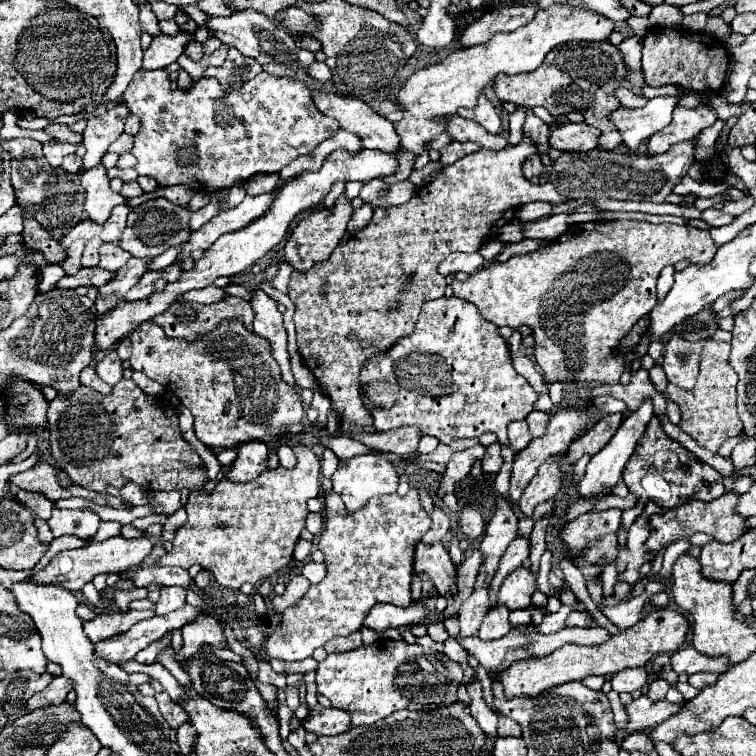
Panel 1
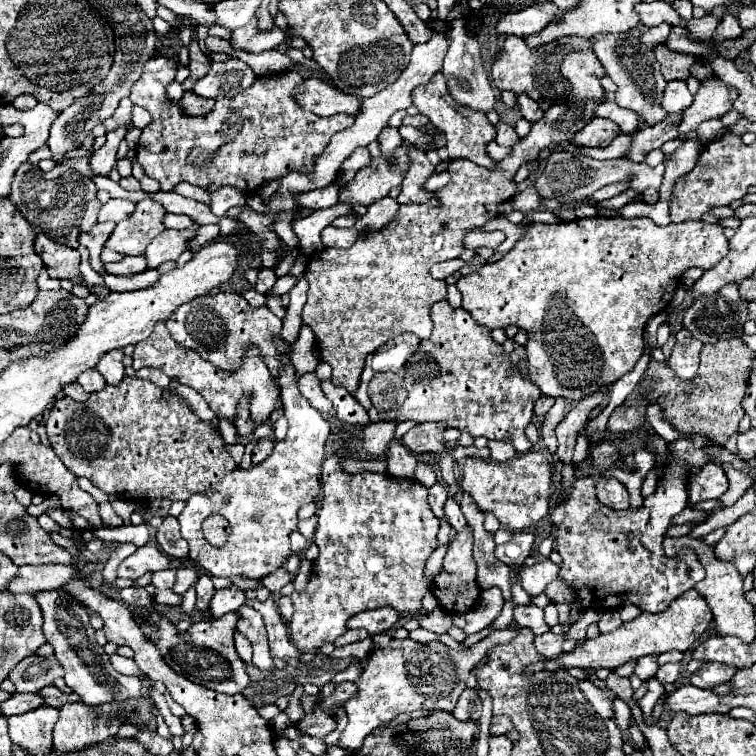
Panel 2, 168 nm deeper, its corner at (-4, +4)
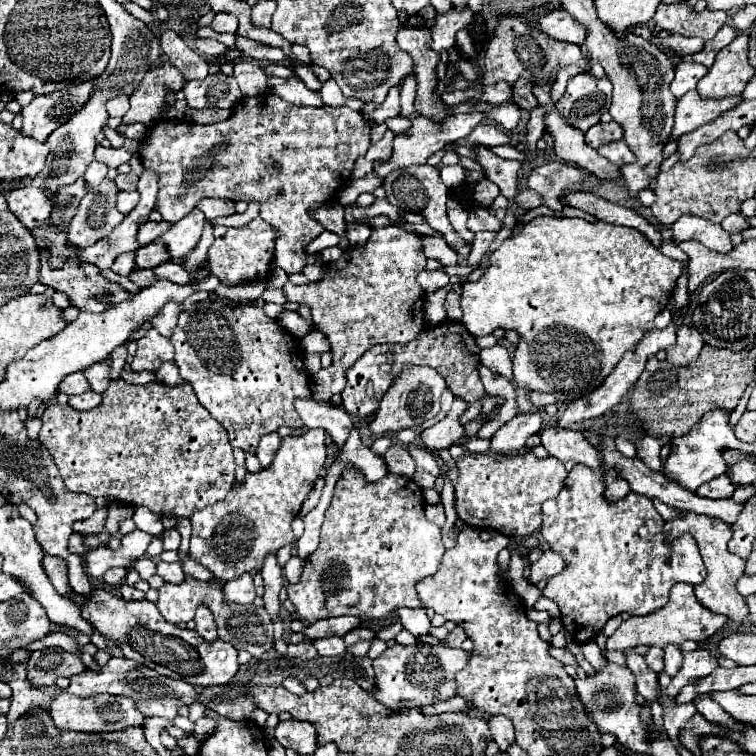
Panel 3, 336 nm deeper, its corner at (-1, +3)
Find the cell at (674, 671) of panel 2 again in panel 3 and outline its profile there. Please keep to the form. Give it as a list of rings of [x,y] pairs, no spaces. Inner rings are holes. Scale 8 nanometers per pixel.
[[[668,645],[664,651],[666,651],[664,673],[670,675],[670,677],[674,677],[680,671],[680,667],[682,667],[682,653],[680,653],[680,649],[676,645]]]

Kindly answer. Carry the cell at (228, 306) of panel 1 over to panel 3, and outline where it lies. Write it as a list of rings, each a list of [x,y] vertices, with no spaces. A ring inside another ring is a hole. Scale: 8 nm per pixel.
[[[208,299],[196,309],[186,309],[180,313],[178,325],[174,327],[170,341],[176,349],[174,361],[180,369],[180,375],[190,381],[202,407],[206,407],[208,413],[224,425],[224,429],[228,431],[228,439],[234,447],[254,451],[262,435],[272,433],[282,425],[294,429],[302,427],[292,403],[296,397],[310,395],[310,377],[306,373],[298,341],[292,339],[292,335],[282,329],[276,319],[270,319],[254,303],[240,303],[230,307],[222,299]]]

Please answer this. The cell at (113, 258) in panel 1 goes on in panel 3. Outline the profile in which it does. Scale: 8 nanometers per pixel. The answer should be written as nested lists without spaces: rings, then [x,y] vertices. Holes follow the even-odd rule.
[[[124,253],[112,265],[112,271],[118,275],[128,275],[134,269],[134,253]]]

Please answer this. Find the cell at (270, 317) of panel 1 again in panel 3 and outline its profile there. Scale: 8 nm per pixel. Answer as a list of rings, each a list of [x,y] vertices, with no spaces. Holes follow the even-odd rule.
[[[308,429],[304,435],[284,437],[268,469],[246,473],[246,479],[242,483],[236,481],[226,499],[204,511],[196,511],[190,517],[190,559],[204,565],[216,579],[232,581],[254,569],[260,571],[266,555],[292,543],[290,523],[326,465],[324,439],[326,431],[322,429]]]

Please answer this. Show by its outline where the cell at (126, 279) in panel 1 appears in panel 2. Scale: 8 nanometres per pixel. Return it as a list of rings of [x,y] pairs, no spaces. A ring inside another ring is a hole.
[[[193,222],[191,228],[185,230],[163,230],[153,242],[147,246],[145,258],[149,262],[149,270],[157,268],[167,260],[177,260],[179,254],[189,250],[189,242],[195,238],[199,224]]]

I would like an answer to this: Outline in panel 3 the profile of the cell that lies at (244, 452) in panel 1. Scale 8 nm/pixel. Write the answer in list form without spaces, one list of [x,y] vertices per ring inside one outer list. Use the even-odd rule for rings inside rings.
[[[268,433],[268,435],[264,435],[260,439],[258,449],[256,449],[256,457],[258,457],[258,461],[260,461],[262,467],[268,467],[270,465],[270,461],[272,461],[274,453],[278,451],[278,447],[280,447],[278,433]]]

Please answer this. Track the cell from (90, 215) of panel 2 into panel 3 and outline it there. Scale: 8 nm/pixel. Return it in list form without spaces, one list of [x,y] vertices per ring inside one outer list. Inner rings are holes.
[[[94,161],[94,163],[86,169],[84,179],[86,179],[86,183],[88,183],[92,189],[96,189],[96,185],[100,185],[100,183],[106,179],[106,171],[108,171],[108,167],[106,167],[104,163]]]

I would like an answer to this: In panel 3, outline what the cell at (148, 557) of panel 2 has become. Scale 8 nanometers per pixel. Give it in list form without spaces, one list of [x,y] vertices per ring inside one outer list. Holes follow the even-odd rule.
[[[114,567],[114,569],[110,569],[110,571],[104,573],[104,583],[110,585],[110,587],[114,587],[114,585],[118,587],[126,579],[126,573],[128,573],[126,567]]]

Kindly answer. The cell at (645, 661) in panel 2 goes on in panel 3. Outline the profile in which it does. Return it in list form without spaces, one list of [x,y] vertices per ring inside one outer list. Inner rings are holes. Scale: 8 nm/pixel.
[[[650,647],[650,651],[646,653],[646,665],[652,669],[652,671],[656,671],[656,673],[660,673],[662,669],[664,669],[664,663],[662,663],[662,651],[664,649],[658,649],[658,647]]]

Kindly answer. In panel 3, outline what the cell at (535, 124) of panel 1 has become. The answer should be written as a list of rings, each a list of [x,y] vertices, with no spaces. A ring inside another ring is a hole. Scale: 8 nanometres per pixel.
[[[526,79],[514,83],[514,85],[512,85],[512,91],[514,91],[512,101],[514,101],[522,111],[532,111],[532,109],[538,105],[538,101],[534,99],[532,87],[530,87],[530,83],[528,83]]]

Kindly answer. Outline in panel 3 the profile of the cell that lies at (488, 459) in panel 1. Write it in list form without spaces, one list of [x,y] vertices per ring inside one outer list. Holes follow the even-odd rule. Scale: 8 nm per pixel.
[[[524,413],[516,415],[508,423],[504,423],[494,437],[490,439],[490,451],[492,453],[518,453],[526,447],[526,439],[534,433],[538,433],[542,427],[542,415],[540,413]]]

